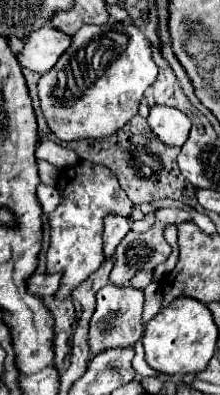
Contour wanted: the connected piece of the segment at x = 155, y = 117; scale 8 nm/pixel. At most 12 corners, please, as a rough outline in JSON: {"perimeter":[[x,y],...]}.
{"perimeter":[[151,107],[149,127],[165,145],[183,145],[191,119],[173,107]]}

